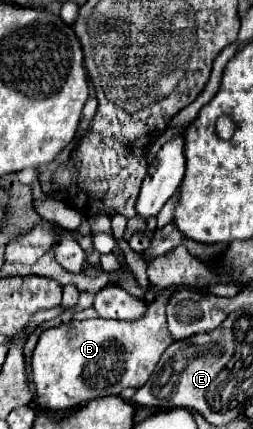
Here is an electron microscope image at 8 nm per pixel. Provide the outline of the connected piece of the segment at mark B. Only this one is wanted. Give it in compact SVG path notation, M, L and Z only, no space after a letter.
M174 289L162 291L148 303L146 315L136 321L96 317L68 321L60 327L42 331L32 355L38 403L44 409L64 411L86 405L92 399L118 395L126 387L140 389L152 375L160 355L174 343L166 327L166 303L174 293Z

